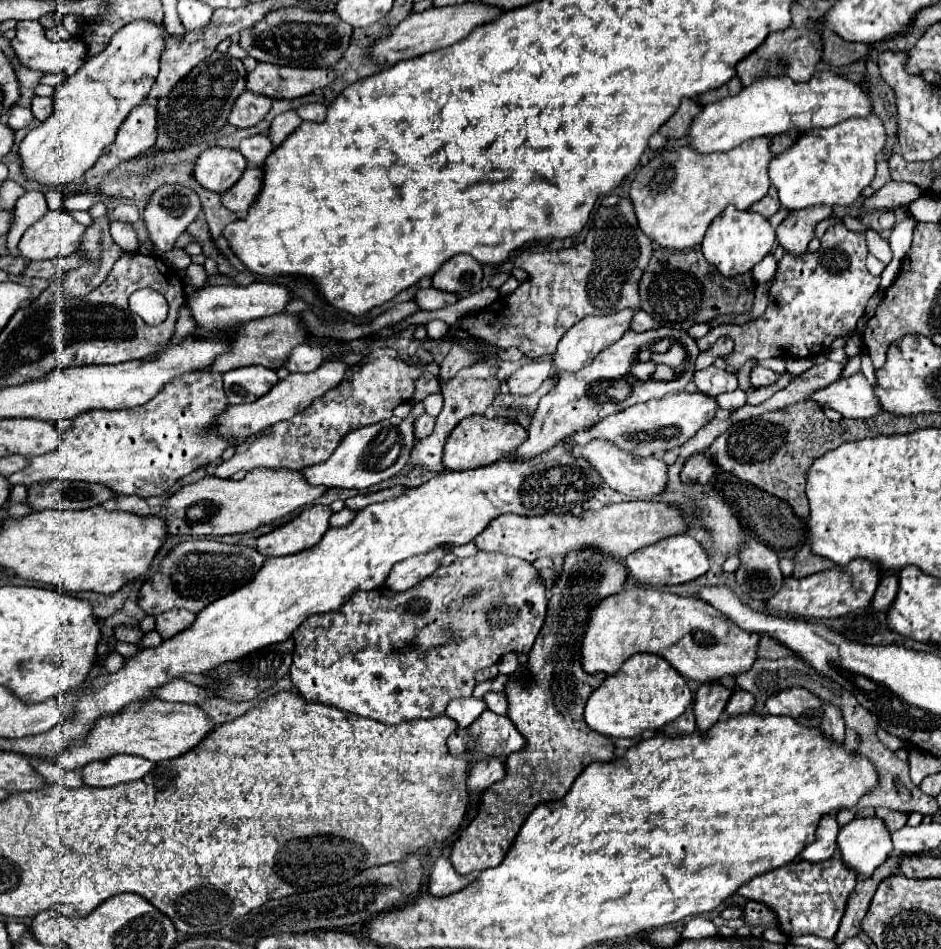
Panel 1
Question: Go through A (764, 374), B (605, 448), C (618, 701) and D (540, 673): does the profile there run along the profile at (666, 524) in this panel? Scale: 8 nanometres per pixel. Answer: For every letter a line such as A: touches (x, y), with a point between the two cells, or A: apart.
A: apart
B: touches (641, 498)
C: apart
D: touches (596, 550)

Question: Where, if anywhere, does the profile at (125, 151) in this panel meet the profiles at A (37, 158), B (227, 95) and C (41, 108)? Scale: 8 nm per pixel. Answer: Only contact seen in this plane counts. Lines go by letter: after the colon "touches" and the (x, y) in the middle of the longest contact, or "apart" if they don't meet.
A: touches (121, 124)
B: touches (156, 125)
C: apart

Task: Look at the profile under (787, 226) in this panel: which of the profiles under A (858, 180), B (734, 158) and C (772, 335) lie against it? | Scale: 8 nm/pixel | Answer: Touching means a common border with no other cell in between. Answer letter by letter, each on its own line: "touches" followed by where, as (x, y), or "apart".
A: touches (812, 206)
B: apart
C: touches (795, 254)

